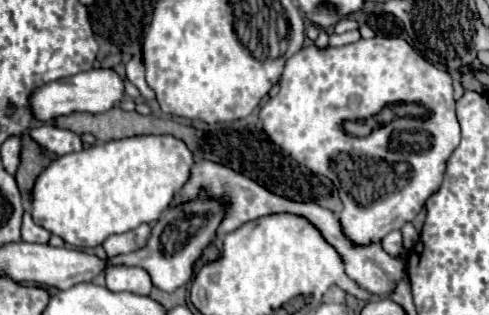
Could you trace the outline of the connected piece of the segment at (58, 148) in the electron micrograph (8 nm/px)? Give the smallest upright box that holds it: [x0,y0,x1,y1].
[28,123,82,155]

